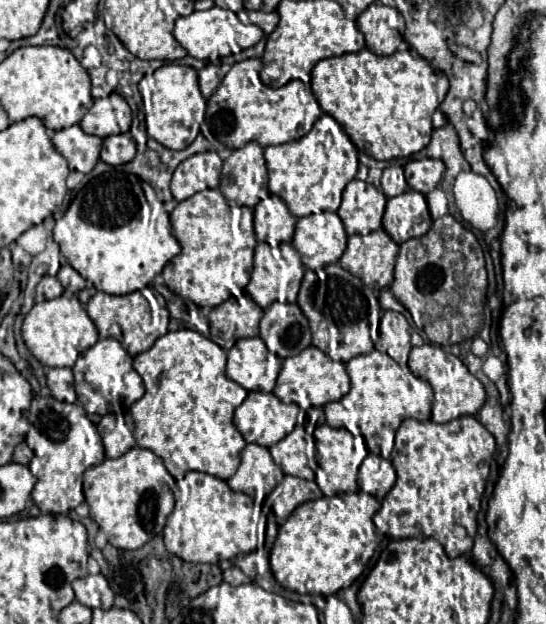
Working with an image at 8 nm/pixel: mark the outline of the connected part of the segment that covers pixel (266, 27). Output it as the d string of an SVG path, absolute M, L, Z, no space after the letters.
M253 10L253 12L249 12L249 20L251 20L251 24L259 26L265 34L271 34L275 30L277 22L279 22L279 16L277 16L277 12L257 12L257 10Z

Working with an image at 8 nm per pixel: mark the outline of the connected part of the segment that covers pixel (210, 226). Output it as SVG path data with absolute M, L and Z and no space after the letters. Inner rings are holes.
M207 188L179 202L177 208L171 212L171 226L173 236L181 244L181 254L175 256L163 268L167 288L179 294L181 298L193 300L197 306L211 306L211 308L219 306L231 296L242 295L242 289L249 284L251 278L253 250L258 244L253 218L253 209L249 207L235 206L231 209L221 190ZM225 244L229 246L225 248Z

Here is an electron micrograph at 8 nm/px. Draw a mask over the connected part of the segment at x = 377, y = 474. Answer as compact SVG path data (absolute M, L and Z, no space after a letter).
M369 454L359 468L357 484L359 484L361 492L367 492L367 494L375 496L377 500L383 500L385 494L395 484L395 468L389 460L381 458L377 454Z

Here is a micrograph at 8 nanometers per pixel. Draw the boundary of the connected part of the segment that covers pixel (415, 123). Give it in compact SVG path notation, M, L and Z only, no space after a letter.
M363 48L353 54L317 62L311 72L311 90L321 110L333 116L345 128L345 132L349 132L349 138L361 152L373 156L375 160L393 160L407 158L429 144L433 132L431 116L439 108L447 92L447 88L439 88L439 78L441 72L435 70L419 54L395 52L391 56L377 56L369 48Z

